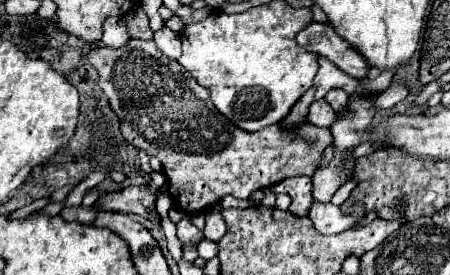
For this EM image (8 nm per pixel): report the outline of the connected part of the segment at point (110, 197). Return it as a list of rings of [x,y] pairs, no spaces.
[[[153,173],[151,175],[151,183],[143,189],[143,187],[125,187],[121,191],[113,191],[113,193],[101,193],[101,197],[97,199],[97,207],[99,209],[107,209],[107,211],[117,211],[117,213],[135,213],[141,217],[153,217],[153,205],[155,205],[155,189],[165,185],[165,175],[163,173]]]

